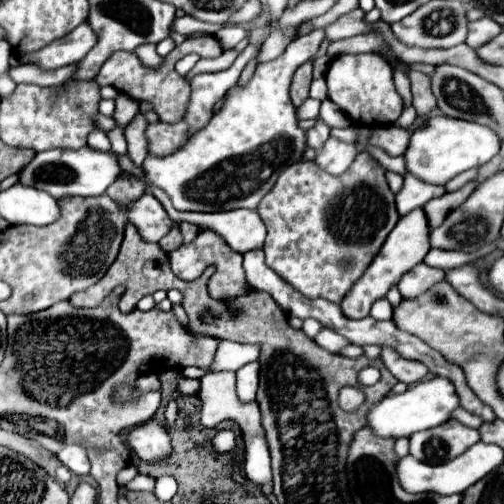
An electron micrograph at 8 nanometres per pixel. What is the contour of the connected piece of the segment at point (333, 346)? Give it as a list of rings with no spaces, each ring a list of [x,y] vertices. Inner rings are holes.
[[[323,327],[323,329],[319,331],[319,337],[315,337],[315,341],[317,341],[323,349],[327,349],[327,351],[331,351],[331,353],[339,353],[339,349],[349,343],[347,339],[343,339],[341,335],[337,335],[335,331],[331,331],[331,329],[327,329],[327,327]]]

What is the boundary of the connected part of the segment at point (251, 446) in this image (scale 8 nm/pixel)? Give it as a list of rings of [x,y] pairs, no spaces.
[[[253,437],[247,443],[247,461],[245,461],[245,475],[251,483],[263,487],[273,479],[271,463],[269,463],[269,449],[265,439]]]

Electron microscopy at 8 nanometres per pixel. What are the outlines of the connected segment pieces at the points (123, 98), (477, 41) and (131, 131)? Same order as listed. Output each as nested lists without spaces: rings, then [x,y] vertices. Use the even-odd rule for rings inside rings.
[[[121,93],[115,99],[115,113],[112,118],[117,121],[119,127],[124,128],[137,115],[137,109],[139,109],[137,101],[133,101],[131,97]]]
[[[483,17],[483,19],[477,19],[477,21],[471,21],[469,23],[469,33],[467,33],[465,43],[469,47],[477,49],[479,45],[491,41],[499,33],[501,33],[501,27],[491,17]]]
[[[137,115],[127,127],[125,127],[125,139],[127,139],[127,155],[135,165],[141,165],[147,157],[147,141],[145,141],[145,125],[147,121],[143,115]]]

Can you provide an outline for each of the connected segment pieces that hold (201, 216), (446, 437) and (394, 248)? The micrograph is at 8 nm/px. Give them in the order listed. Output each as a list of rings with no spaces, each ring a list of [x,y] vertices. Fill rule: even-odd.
[[[147,184],[147,192],[157,198],[165,211],[169,213],[169,217],[175,221],[175,223],[181,223],[181,221],[189,221],[189,223],[195,223],[199,227],[207,227],[211,231],[215,231],[217,235],[221,235],[225,239],[225,243],[235,251],[235,253],[245,253],[245,251],[255,251],[255,249],[261,249],[263,243],[265,243],[265,237],[267,237],[267,227],[263,223],[263,219],[259,217],[257,209],[255,211],[247,211],[247,209],[235,209],[235,211],[217,211],[217,213],[181,213],[181,211],[175,211],[173,205],[165,194],[165,192],[157,187],[151,187]]]
[[[455,419],[441,423],[439,427],[419,431],[409,437],[409,455],[425,463],[447,463],[465,453],[479,441],[477,429],[469,429]]]
[[[415,209],[409,215],[401,217],[399,223],[395,225],[395,229],[385,239],[381,251],[375,255],[375,259],[367,267],[367,271],[353,283],[353,287],[347,291],[347,295],[339,303],[341,309],[343,309],[343,313],[347,317],[351,317],[351,319],[363,319],[363,317],[367,317],[371,305],[377,299],[383,299],[389,293],[389,289],[395,287],[399,283],[399,279],[407,271],[411,271],[411,267],[415,267],[417,263],[421,263],[429,249],[431,249],[429,247],[429,225],[427,225],[427,217],[425,217],[423,209]]]

